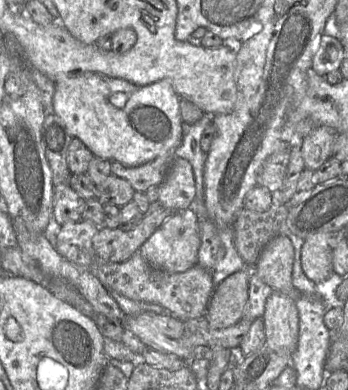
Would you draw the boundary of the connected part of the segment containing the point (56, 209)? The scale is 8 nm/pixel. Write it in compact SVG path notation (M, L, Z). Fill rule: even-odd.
M61 184L53 188L53 217L56 222L62 226L68 222L81 220L85 200L67 184Z

